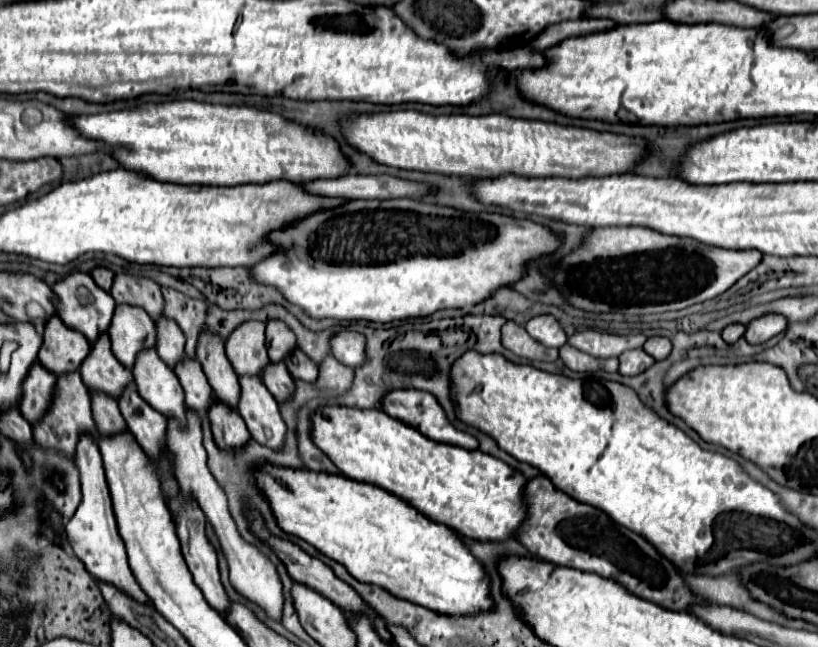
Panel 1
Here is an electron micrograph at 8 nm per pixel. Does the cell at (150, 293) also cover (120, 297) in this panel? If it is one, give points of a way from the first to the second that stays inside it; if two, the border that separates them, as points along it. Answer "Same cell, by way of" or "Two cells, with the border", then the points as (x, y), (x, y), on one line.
Same cell, by way of (135, 298)

